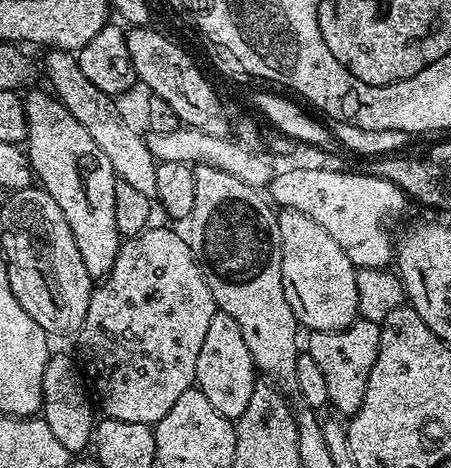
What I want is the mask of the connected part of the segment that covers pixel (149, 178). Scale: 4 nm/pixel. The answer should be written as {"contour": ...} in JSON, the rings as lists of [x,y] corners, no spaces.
{"contour":[[[49,49],[44,55],[46,76],[53,88],[51,91],[57,100],[66,106],[66,110],[70,110],[70,114],[74,114],[74,118],[82,122],[82,127],[86,129],[86,134],[90,134],[90,138],[94,138],[98,150],[106,154],[110,166],[116,171],[116,179],[126,182],[141,194],[155,197],[158,186],[158,161],[150,154],[145,133],[140,133],[130,121],[124,120],[119,106],[116,105],[119,103],[102,90],[98,90],[98,86],[94,86],[94,82],[90,82],[90,78],[82,74],[80,61],[73,53]]]}

